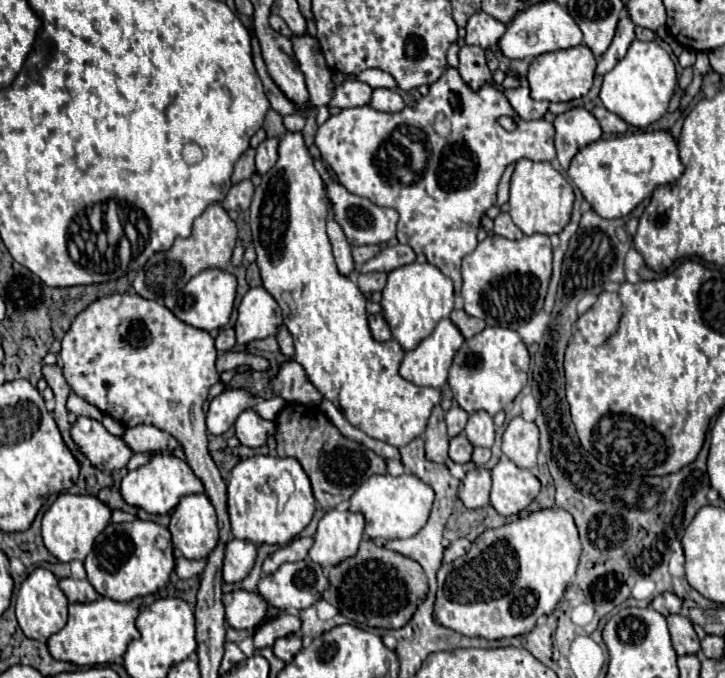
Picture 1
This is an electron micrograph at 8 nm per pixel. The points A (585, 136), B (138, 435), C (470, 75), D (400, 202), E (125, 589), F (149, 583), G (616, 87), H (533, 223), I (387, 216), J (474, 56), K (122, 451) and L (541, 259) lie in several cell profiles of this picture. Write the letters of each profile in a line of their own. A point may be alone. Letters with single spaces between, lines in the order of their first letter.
A
B
C J
D
E F
G
H
I
K
L

